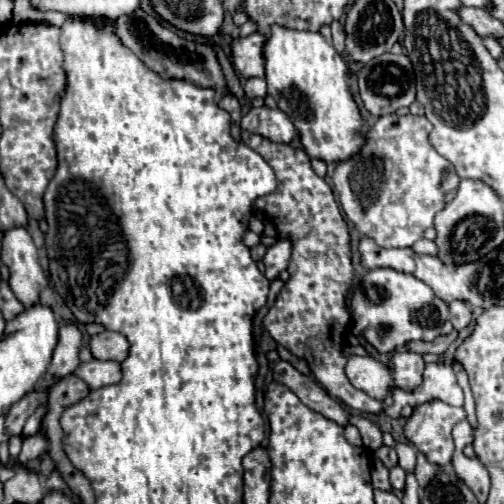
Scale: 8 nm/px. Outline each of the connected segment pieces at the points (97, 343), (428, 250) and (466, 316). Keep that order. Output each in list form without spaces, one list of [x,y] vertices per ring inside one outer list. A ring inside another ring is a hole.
[[[104,330],[102,334],[96,334],[90,338],[90,350],[92,350],[92,356],[98,360],[124,362],[130,350],[130,342],[120,332]]]
[[[418,240],[414,246],[412,246],[414,252],[420,252],[420,254],[430,254],[430,256],[436,256],[438,254],[438,246],[432,242],[432,240]]]
[[[462,300],[450,302],[448,308],[450,308],[450,322],[452,322],[452,326],[454,326],[456,330],[462,330],[462,328],[466,328],[466,326],[470,324],[472,314],[470,314],[468,306],[466,306]]]

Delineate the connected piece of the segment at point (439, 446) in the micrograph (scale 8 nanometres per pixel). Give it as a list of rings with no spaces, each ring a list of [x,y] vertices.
[[[430,400],[424,404],[414,406],[412,416],[406,420],[404,424],[404,436],[406,440],[420,452],[426,456],[426,460],[430,464],[438,464],[438,466],[448,466],[452,464],[452,454],[454,454],[454,440],[452,440],[452,428],[466,418],[464,408],[456,408],[450,406],[446,402],[440,400]]]

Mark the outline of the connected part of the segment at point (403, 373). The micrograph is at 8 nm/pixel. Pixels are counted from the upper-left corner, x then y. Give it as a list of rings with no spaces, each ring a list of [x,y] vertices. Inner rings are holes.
[[[398,350],[390,360],[390,374],[394,380],[394,388],[400,388],[404,392],[412,392],[422,384],[424,374],[424,358],[422,354],[410,352],[410,350]]]

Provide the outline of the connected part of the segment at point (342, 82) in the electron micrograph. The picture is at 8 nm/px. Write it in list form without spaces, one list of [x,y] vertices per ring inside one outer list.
[[[272,24],[270,36],[266,36],[264,42],[264,68],[268,94],[276,98],[278,108],[284,110],[298,128],[308,156],[328,164],[346,160],[362,148],[362,116],[346,82],[346,62],[320,32],[290,30]]]

